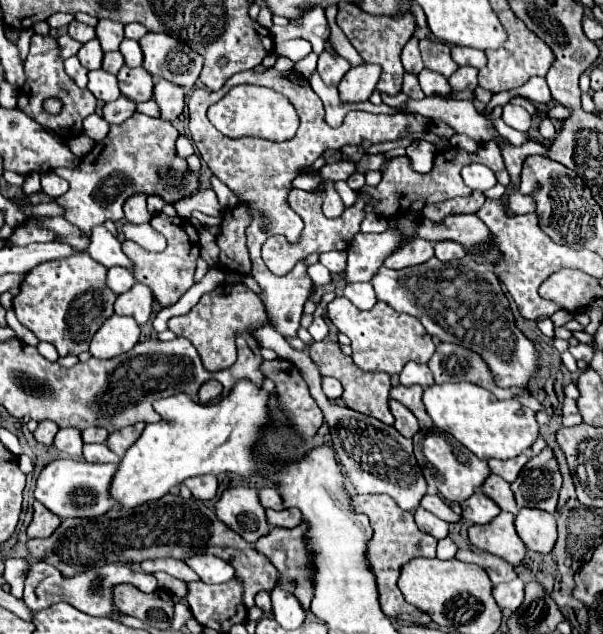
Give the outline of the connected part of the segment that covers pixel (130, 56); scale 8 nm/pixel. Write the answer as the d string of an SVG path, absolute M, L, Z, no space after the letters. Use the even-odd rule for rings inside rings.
M125 38L125 40L121 42L119 52L123 54L123 58L125 58L125 64L127 64L127 66L137 68L137 66L141 66L141 64L143 64L143 52L141 52L141 46L139 46L139 42L137 42L137 40L127 40L127 38Z

